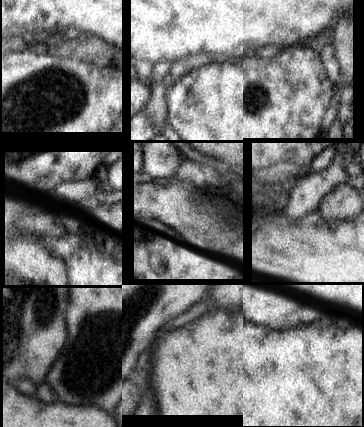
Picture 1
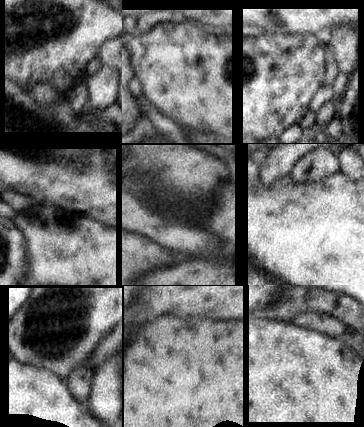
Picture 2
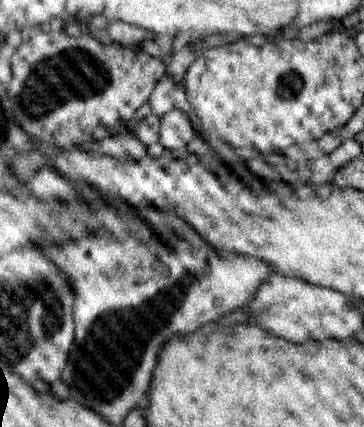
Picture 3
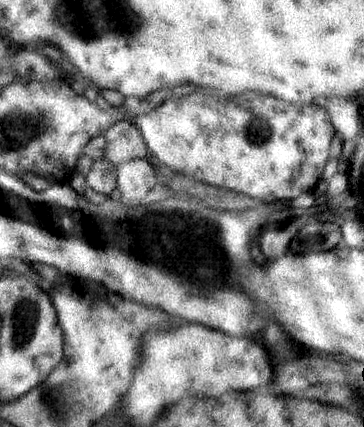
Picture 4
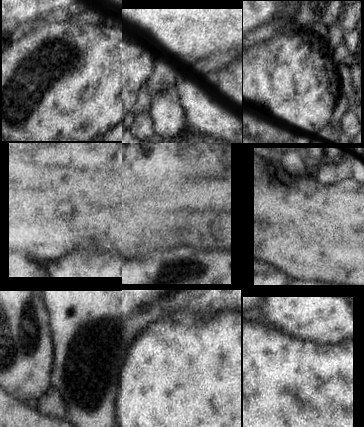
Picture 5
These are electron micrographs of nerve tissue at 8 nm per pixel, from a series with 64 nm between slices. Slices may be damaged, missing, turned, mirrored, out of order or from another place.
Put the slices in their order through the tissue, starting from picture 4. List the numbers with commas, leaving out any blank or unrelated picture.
4, 2, 1, 3, 5

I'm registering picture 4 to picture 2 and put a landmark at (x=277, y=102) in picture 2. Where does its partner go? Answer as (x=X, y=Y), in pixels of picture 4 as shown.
(x=292, y=166)

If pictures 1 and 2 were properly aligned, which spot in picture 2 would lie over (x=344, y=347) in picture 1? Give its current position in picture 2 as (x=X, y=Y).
(x=293, y=340)

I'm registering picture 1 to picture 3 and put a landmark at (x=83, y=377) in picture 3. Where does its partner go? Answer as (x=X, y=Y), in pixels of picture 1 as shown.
(x=72, y=376)

